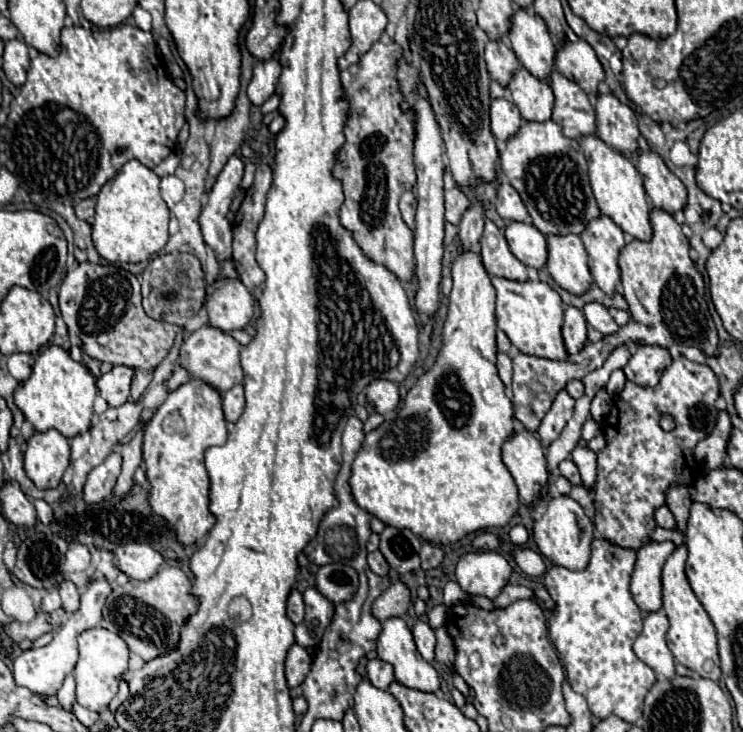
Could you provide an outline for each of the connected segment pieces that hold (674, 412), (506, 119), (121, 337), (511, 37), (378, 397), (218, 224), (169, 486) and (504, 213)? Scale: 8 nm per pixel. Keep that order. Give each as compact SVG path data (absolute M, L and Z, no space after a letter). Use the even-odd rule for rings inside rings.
M679 356L679 358L675 358L675 360L671 362L671 366L663 372L663 376L661 376L661 380L659 380L659 384L657 384L655 388L635 388L633 382L627 382L625 388L623 388L623 392L621 392L619 396L615 396L615 400L613 400L613 422L615 422L615 426L603 426L603 434L605 434L605 438L607 438L607 448L597 454L597 482L595 482L595 488L593 488L593 490L595 490L595 506L597 506L597 510L599 510L597 516L595 516L595 528L599 530L599 534L601 534L605 540L609 540L611 544L617 544L617 546L621 546L621 548L633 548L633 550L637 550L637 548L647 540L647 536L651 536L651 532L655 530L653 512L655 512L657 506L665 504L665 494L663 494L665 488L671 486L671 484L679 484L679 482L691 484L691 482L695 480L695 476L701 474L701 470L699 470L699 466L697 466L697 462L695 462L695 456L693 456L693 448L695 448L695 444L697 444L699 440L703 440L703 438L713 430L713 426L715 426L715 420L717 420L715 400L717 400L717 396L719 396L719 382L717 382L717 376L713 374L713 370L711 370L707 364L691 362L691 360L687 360L685 356ZM665 414L671 414L673 420L675 420L675 428L673 428L671 432L665 432L665 430L661 430L661 426L659 426L659 418L665 416Z
M505 98L491 100L491 132L499 142L505 142L511 134L515 134L521 126L521 114Z
M81 262L75 270L69 270L59 290L61 316L69 328L71 344L77 344L85 354L101 362L135 368L131 400L141 400L151 382L151 374L157 368L175 340L177 326L153 320L141 306L139 280L115 264Z
M515 8L507 40L523 68L541 80L549 78L549 72L555 66L557 48L539 14L527 8Z
M373 380L367 388L367 400L375 406L379 414L395 410L399 406L399 388L389 380Z
M231 156L223 166L221 174L217 176L213 188L207 192L205 204L199 214L199 226L203 238L215 252L217 260L231 258L233 232L225 216L229 212L231 200L239 188L241 178L243 178L243 162L239 160L239 156Z
M189 380L173 390L145 426L143 462L151 486L147 500L151 510L175 528L175 536L183 546L205 538L215 524L209 512L209 476L203 464L203 452L225 440L227 422L221 410L221 396L201 380Z
M501 182L497 188L497 212L503 220L511 222L531 222L531 216L527 214L525 204L521 202L517 190L509 182Z

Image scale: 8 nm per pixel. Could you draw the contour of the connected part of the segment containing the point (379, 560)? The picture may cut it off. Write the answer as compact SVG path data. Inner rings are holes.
M379 550L371 552L371 554L367 556L367 562L369 562L369 568L371 568L377 576L387 576L387 572L389 572L389 564L385 562L385 558L383 558L383 554L381 554Z

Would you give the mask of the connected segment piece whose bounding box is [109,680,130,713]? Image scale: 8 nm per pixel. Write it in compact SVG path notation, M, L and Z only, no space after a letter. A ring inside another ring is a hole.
M121 680L118 686L118 693L109 704L110 711L114 713L115 710L129 698L129 694L128 683L125 680Z

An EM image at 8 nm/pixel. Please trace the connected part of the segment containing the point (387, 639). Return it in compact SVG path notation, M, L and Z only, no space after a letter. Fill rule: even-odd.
M389 618L383 622L383 632L377 640L377 656L393 666L399 684L421 692L439 690L439 674L419 656L411 630L403 618Z

